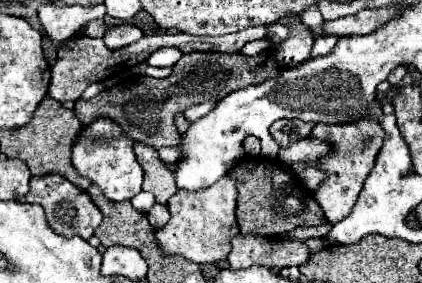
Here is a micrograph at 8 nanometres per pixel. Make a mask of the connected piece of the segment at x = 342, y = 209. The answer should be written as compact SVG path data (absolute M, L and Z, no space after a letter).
M376 118L360 120L356 124L316 124L314 126L312 138L328 140L334 146L334 152L322 160L322 168L328 172L328 180L314 194L316 202L324 210L328 224L336 224L336 222L344 220L344 216L348 216L348 212L352 212L352 204L356 204L356 196L360 194L360 188L362 188L368 172L372 170L376 154L382 148L384 136L386 134Z

